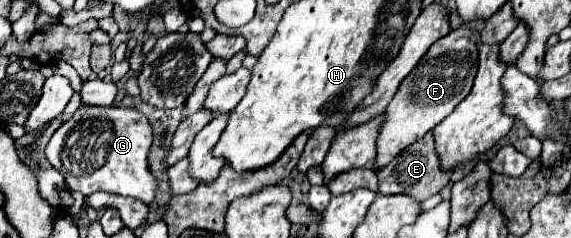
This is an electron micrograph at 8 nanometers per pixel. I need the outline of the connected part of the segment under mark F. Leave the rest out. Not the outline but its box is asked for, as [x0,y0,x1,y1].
[372,22,484,170]

